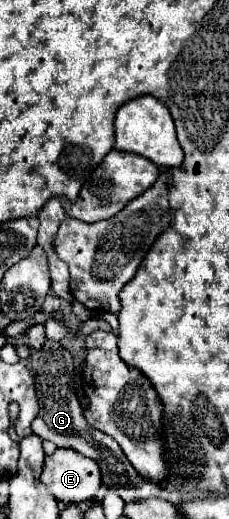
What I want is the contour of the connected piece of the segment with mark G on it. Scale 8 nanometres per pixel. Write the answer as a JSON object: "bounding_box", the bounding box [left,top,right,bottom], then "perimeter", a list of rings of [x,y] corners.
{"bounding_box":[32,343,146,489],"perimeter":[[[50,343],[40,349],[40,361],[38,361],[38,373],[34,375],[34,385],[36,385],[36,395],[40,403],[40,415],[32,423],[34,435],[40,439],[48,439],[56,443],[58,447],[70,447],[90,459],[94,459],[100,469],[102,469],[102,483],[112,489],[120,487],[142,487],[146,481],[136,473],[136,469],[124,459],[124,453],[120,451],[118,443],[96,431],[92,425],[82,415],[80,403],[74,393],[74,363],[72,355],[68,349],[64,349],[60,343]]]}

